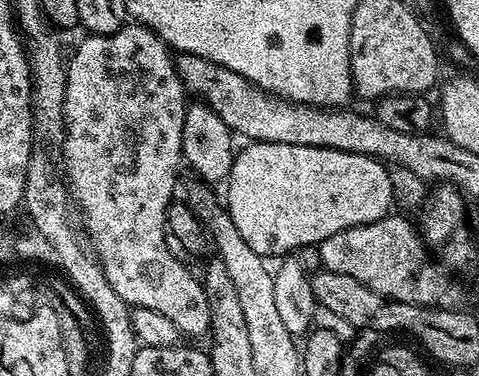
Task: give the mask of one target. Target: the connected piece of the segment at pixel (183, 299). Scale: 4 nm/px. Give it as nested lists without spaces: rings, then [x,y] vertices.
[[[135,22],[125,23],[123,28],[114,34],[94,36],[91,34],[83,37],[85,40],[77,46],[66,60],[68,77],[66,78],[66,98],[64,99],[64,147],[62,149],[62,168],[66,173],[66,183],[71,199],[75,207],[84,215],[84,228],[92,249],[95,250],[100,264],[106,274],[106,282],[114,286],[114,294],[125,300],[132,308],[145,308],[146,310],[158,310],[158,314],[166,314],[170,322],[185,337],[209,335],[212,323],[210,322],[210,309],[206,306],[206,294],[199,275],[196,276],[187,268],[185,261],[172,256],[166,246],[166,217],[168,205],[173,203],[172,191],[176,188],[176,171],[182,168],[182,122],[184,121],[184,109],[186,107],[186,93],[184,84],[180,81],[180,75],[176,73],[176,62],[169,45],[154,30],[150,30],[145,24]]]

